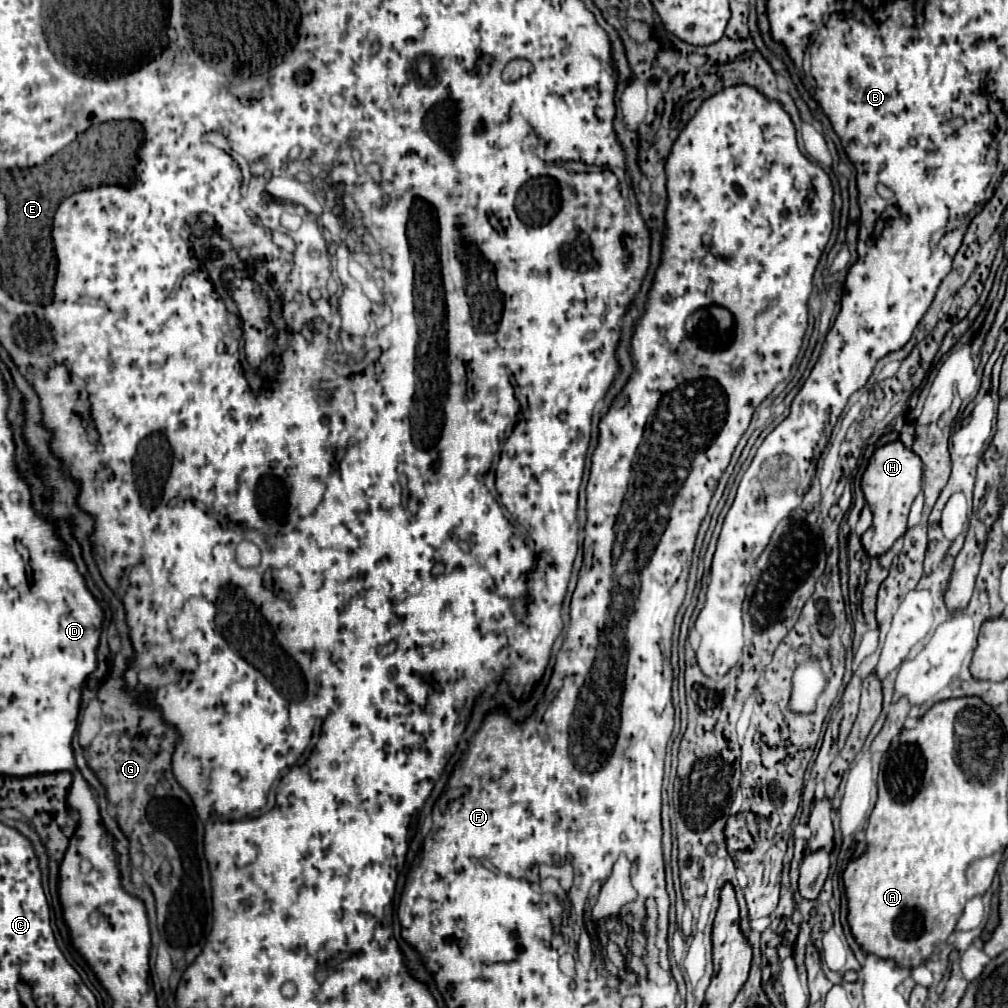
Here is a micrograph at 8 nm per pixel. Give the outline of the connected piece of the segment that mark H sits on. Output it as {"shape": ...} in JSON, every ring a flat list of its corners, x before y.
{"shape":[[901,441,877,449,875,455,871,457,869,467,861,481,861,489,873,513,871,527,861,535,861,545,869,557,879,557,887,553,891,545,905,535,909,509,921,491,921,465,923,465,921,459,913,451,905,449]]}

